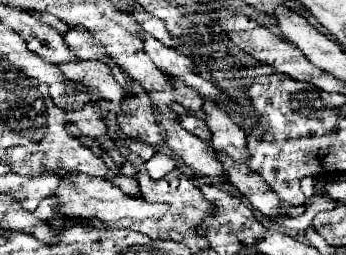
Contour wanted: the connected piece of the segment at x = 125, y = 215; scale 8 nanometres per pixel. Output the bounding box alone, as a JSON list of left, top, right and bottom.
[53,175,169,223]

